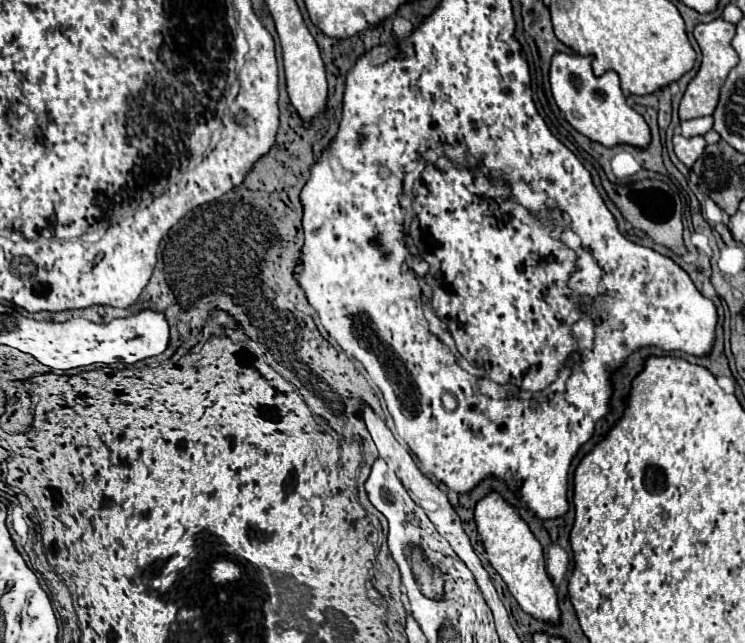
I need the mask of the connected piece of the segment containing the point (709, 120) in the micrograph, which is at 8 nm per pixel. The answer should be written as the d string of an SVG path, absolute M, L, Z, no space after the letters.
M703 116L703 118L695 118L695 120L687 120L687 122L681 122L681 134L683 136L703 136L705 132L709 132L713 126L713 116Z

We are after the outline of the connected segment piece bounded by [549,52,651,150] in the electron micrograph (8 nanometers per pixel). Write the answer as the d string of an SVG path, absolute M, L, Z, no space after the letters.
M555 54L550 65L549 79L553 98L561 112L565 112L567 122L583 136L593 142L599 142L607 148L629 144L645 150L651 142L649 126L641 114L637 114L625 100L619 76L615 72L605 72L603 76L595 76L591 72L591 58L577 54Z

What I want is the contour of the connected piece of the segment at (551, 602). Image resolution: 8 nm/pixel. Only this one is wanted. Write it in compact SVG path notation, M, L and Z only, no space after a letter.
M491 490L487 496L483 496L475 504L475 524L491 566L497 570L497 574L501 574L509 592L519 602L519 606L527 614L539 620L557 622L559 620L557 594L545 570L543 548L539 540L533 536L533 532L529 530L529 524L517 514L517 510L497 490Z

